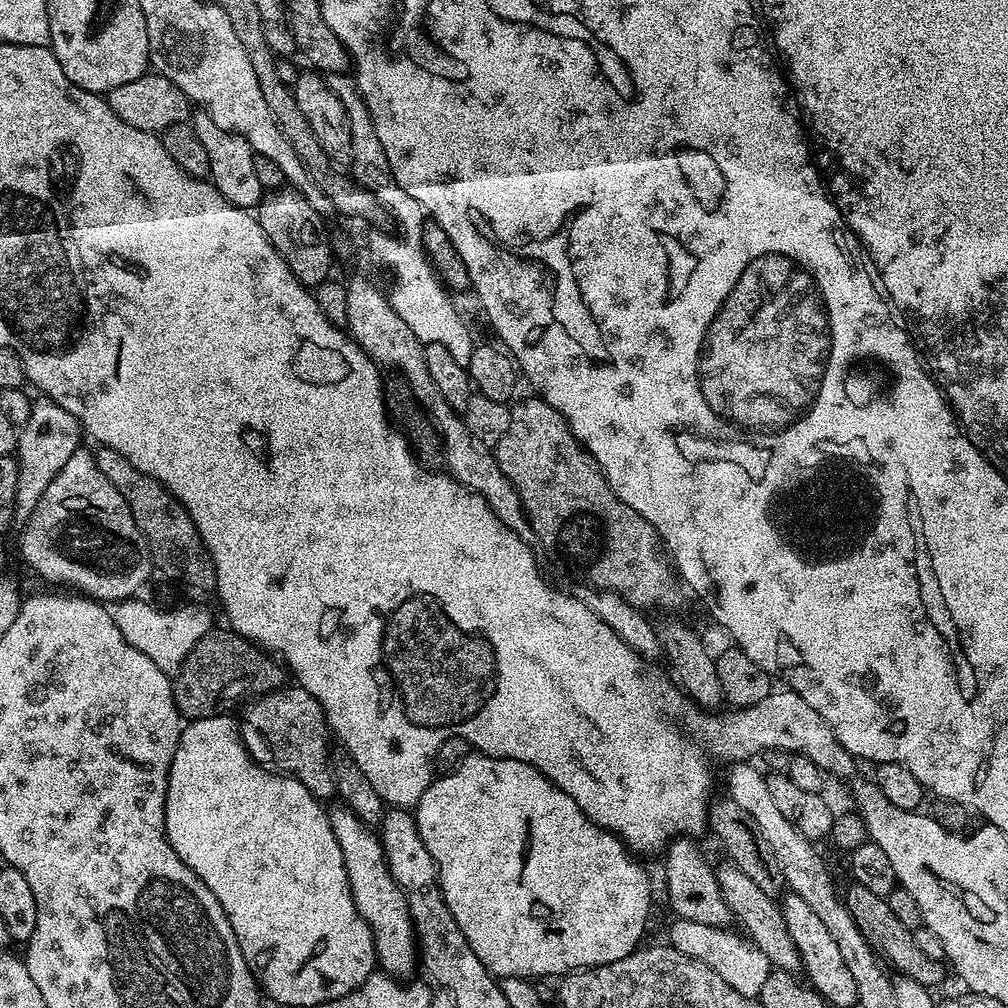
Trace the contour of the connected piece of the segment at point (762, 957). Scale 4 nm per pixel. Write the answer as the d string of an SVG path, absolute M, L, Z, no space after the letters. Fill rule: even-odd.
M677 919L675 923L676 925L669 930L668 937L666 937L671 947L690 958L698 958L698 962L706 962L706 966L710 966L710 970L714 970L714 974L718 974L722 982L738 990L738 994L753 998L759 997L762 982L766 982L770 965L766 954L762 954L762 950L758 950L756 944L741 935L739 931L732 932L731 927L715 928L682 919Z

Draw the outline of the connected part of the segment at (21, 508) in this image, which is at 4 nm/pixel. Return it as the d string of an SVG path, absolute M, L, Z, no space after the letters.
M43 394L33 399L30 422L19 429L14 453L18 464L17 521L26 522L31 518L38 502L42 502L42 494L46 494L46 486L50 486L58 470L62 470L62 466L70 462L70 454L81 451L80 436L82 437L80 423L78 418L74 418L74 414L70 414L70 410L62 410L58 402Z

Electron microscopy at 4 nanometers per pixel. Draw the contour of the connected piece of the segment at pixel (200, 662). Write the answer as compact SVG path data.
M221 626L210 631L202 637L190 650L190 654L182 662L182 666L176 669L172 680L172 697L176 703L176 709L180 711L185 721L201 720L211 716L223 716L231 713L235 704L243 705L257 696L264 696L268 692L275 692L277 688L285 687L286 668L275 655L264 651L258 644L247 640L245 636Z

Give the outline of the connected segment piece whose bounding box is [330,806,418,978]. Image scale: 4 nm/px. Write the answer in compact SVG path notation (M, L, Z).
M343 806L331 809L330 819L334 838L338 838L338 846L342 846L342 862L346 862L354 906L372 931L377 965L390 976L411 977L415 973L412 971L418 968L416 927L412 924L410 906L406 904L403 890L388 872L379 835L369 825L361 822L349 808Z

